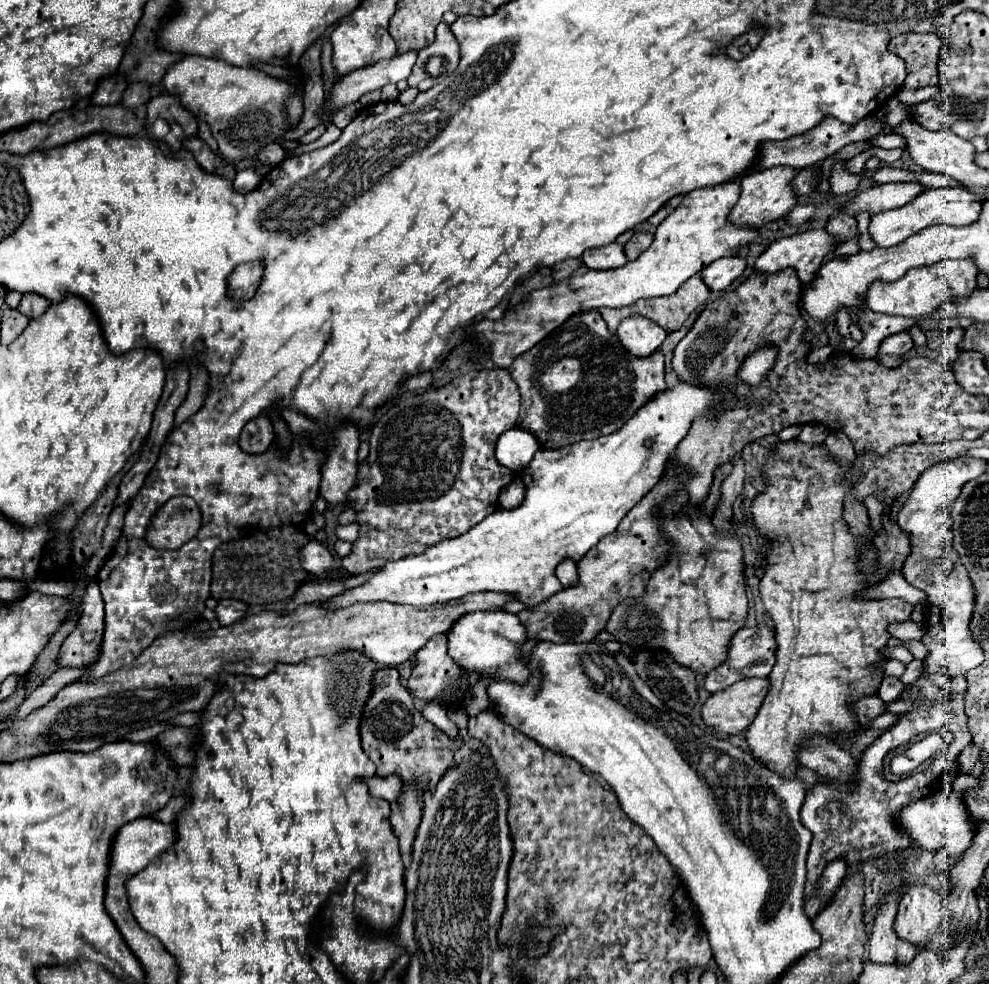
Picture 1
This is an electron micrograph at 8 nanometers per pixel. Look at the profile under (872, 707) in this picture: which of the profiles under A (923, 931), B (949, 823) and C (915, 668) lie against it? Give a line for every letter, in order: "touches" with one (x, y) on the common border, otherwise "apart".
A: apart
B: apart
C: apart

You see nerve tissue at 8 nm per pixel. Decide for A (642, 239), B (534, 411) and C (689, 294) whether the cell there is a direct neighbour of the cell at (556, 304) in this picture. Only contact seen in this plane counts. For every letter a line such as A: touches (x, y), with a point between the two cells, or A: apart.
A: touches (644, 251)
B: touches (551, 332)
C: touches (652, 297)

